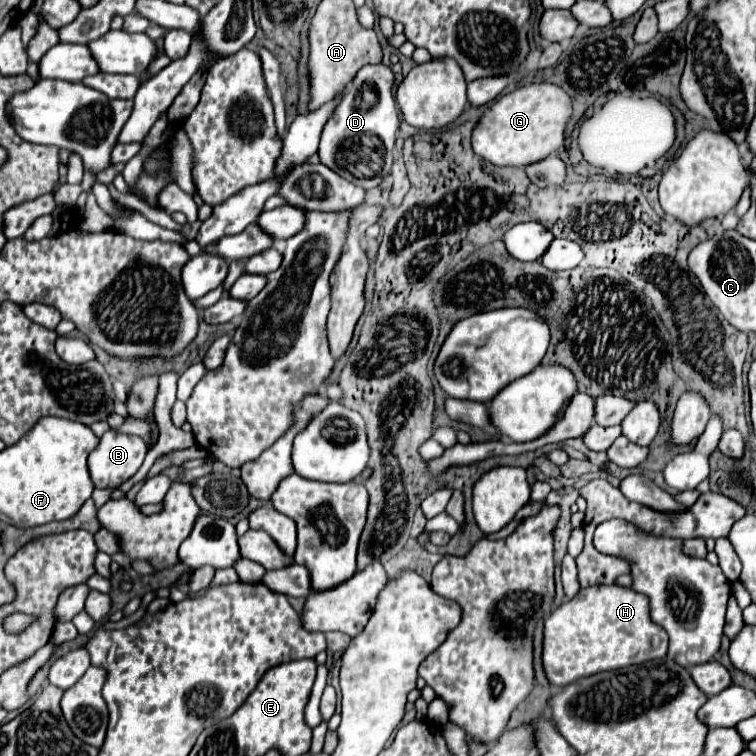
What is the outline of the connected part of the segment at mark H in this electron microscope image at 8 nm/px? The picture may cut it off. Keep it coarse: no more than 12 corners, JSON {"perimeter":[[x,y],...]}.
{"perimeter":[[592,585],[544,621],[552,685],[668,653],[648,597]]}

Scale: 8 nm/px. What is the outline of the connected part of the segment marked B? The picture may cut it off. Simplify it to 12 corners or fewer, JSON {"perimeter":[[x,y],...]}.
{"perimeter":[[106,431],[88,457],[98,489],[144,463],[140,437]]}

